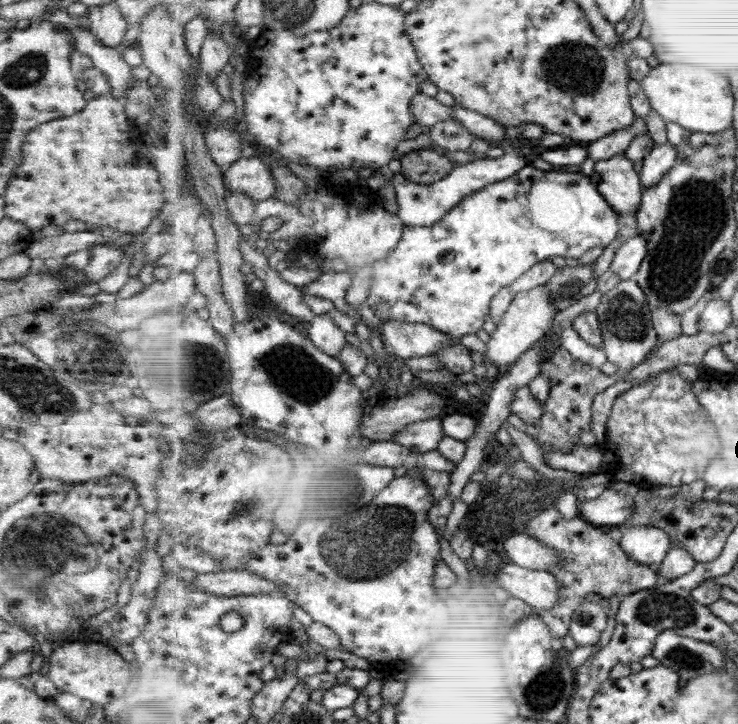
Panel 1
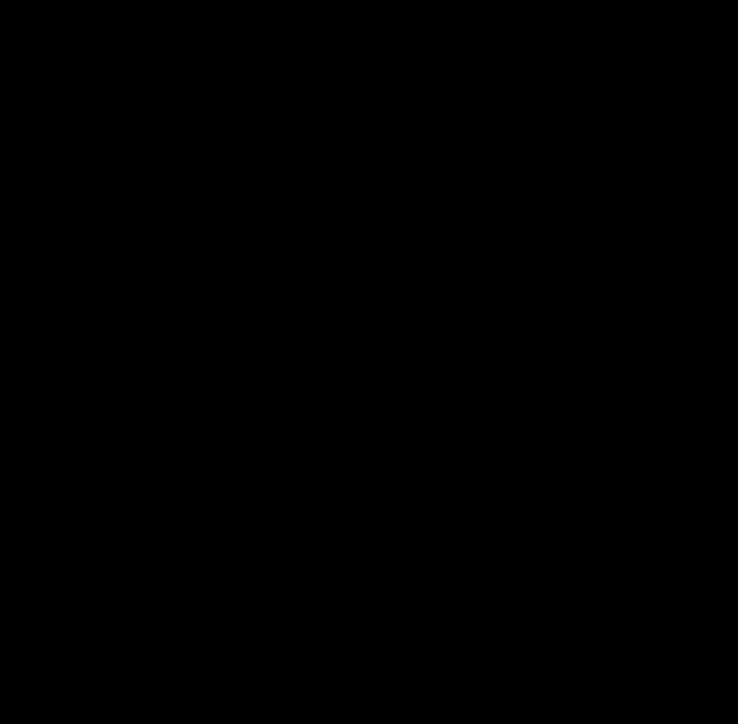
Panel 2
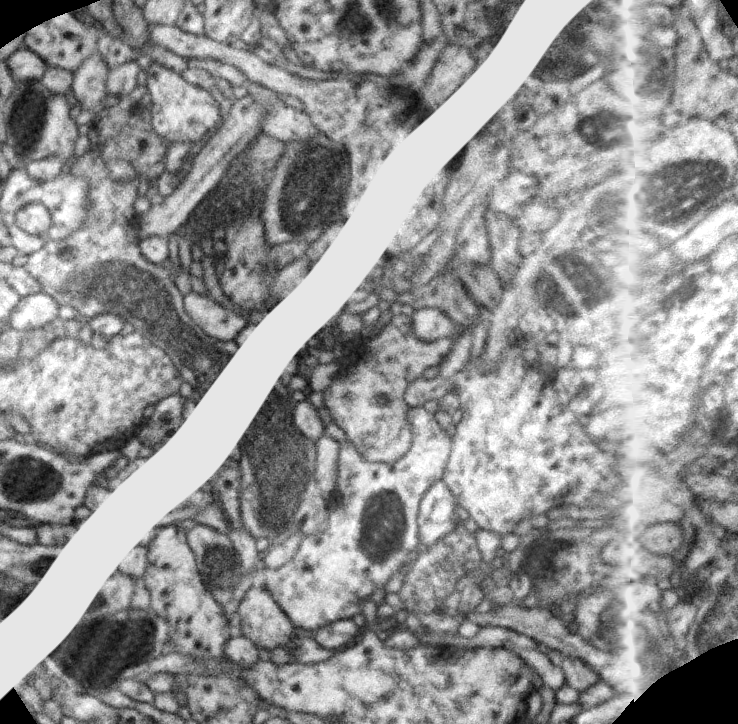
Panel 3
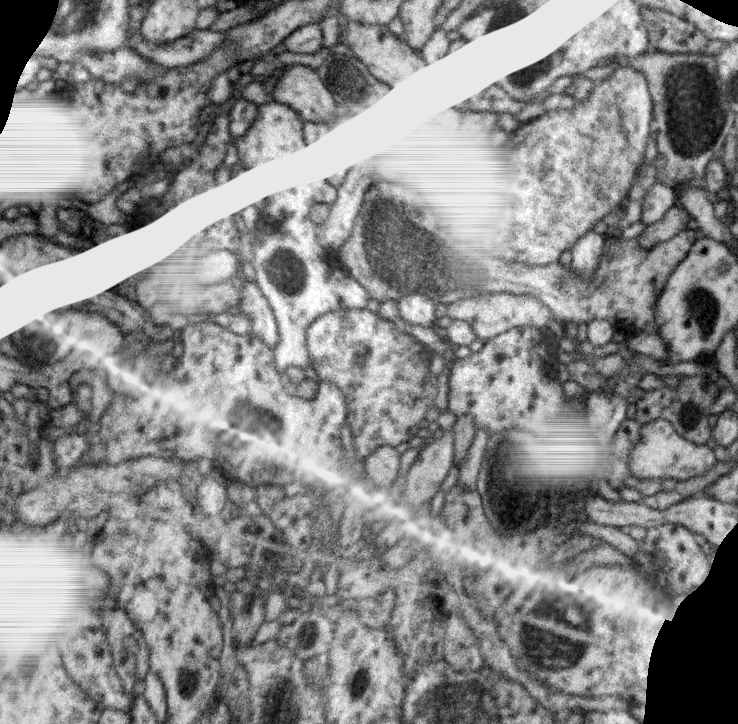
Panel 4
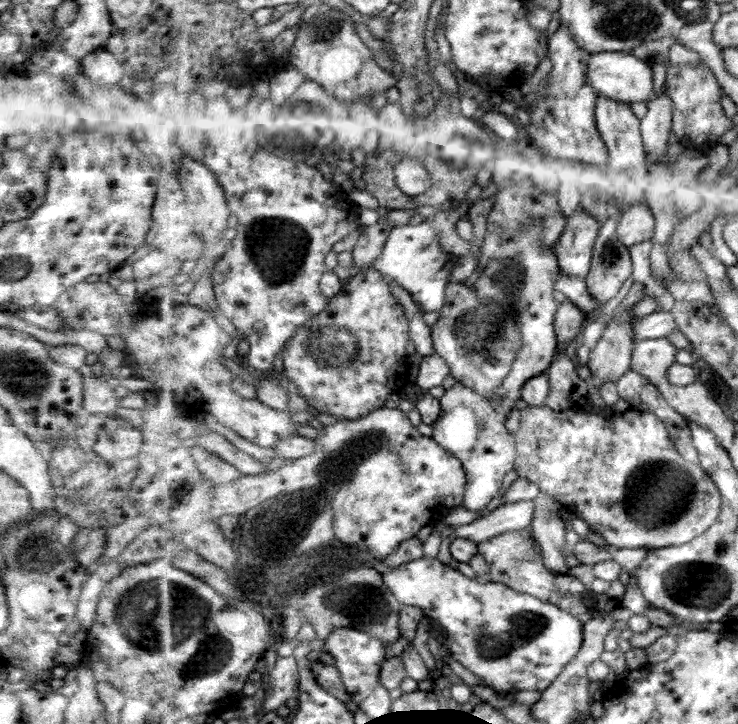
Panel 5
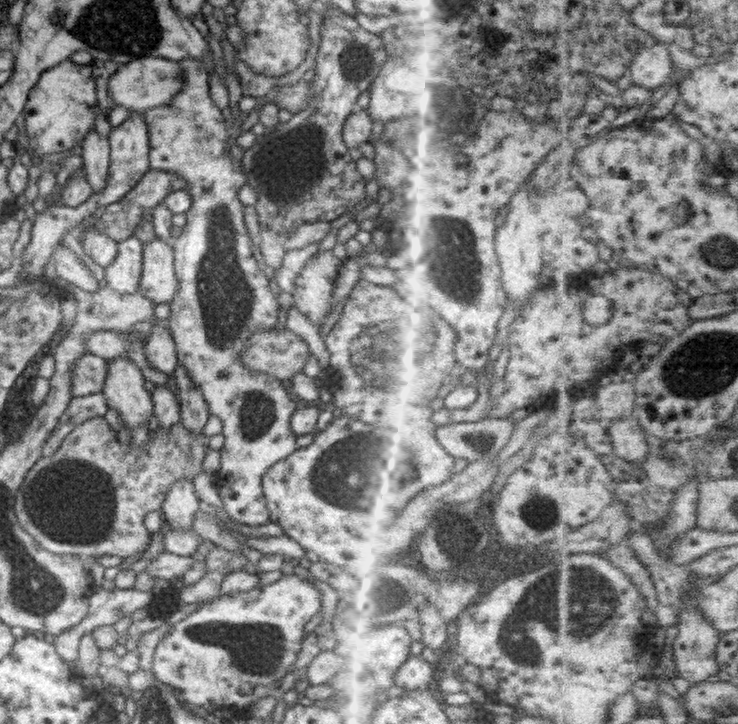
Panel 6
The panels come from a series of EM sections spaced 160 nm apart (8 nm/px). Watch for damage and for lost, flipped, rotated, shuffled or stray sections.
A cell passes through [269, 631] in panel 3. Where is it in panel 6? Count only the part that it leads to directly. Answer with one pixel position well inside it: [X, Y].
[158, 283]

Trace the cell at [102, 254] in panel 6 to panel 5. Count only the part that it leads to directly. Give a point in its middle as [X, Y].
[636, 225]

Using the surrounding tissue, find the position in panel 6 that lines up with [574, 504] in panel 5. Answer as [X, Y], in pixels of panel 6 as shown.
[153, 514]

